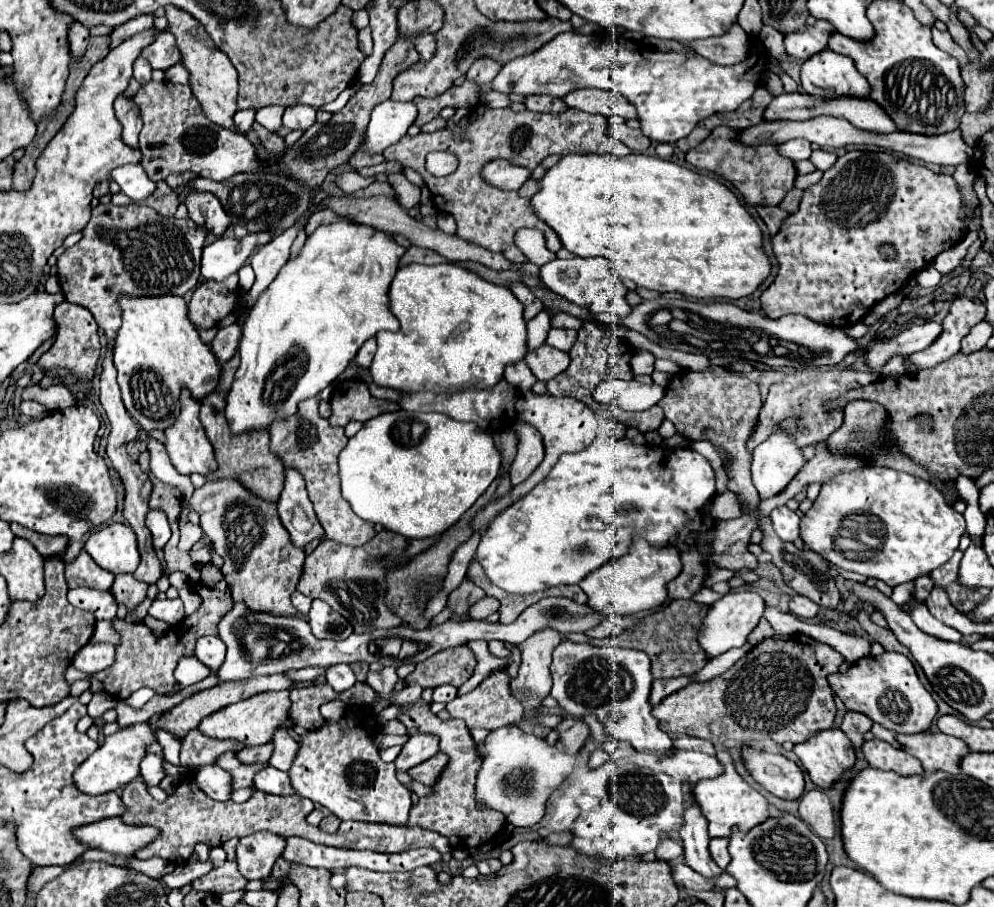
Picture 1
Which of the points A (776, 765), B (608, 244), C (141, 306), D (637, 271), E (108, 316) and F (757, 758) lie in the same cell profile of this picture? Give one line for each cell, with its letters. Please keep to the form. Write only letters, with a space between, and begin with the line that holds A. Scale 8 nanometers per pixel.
A F
B D
C
E

